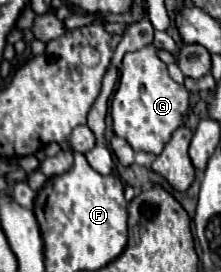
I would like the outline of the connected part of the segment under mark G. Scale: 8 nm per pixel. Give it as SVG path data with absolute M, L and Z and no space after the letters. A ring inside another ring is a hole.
M154 45L124 55L120 67L120 83L112 97L110 115L114 133L126 139L134 151L150 151L154 155L160 155L172 133L182 125L188 103L190 93L182 85L172 81L166 65L158 59Z

